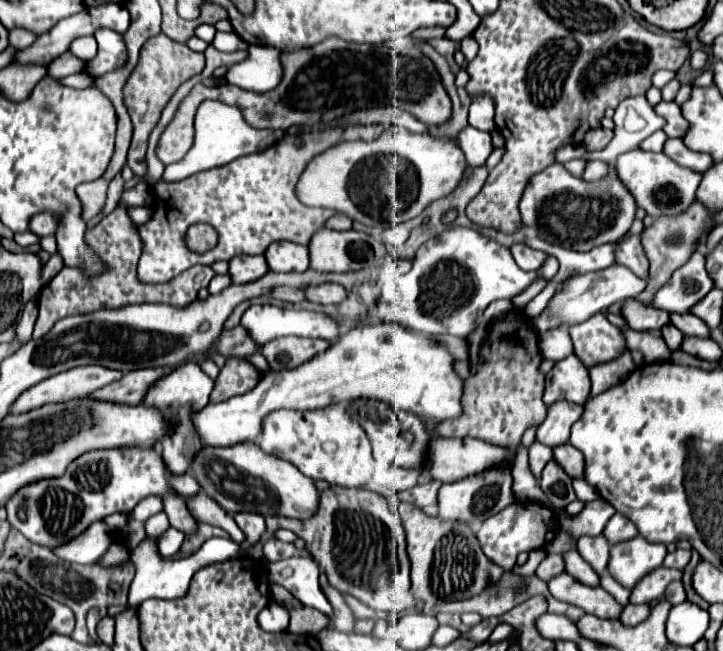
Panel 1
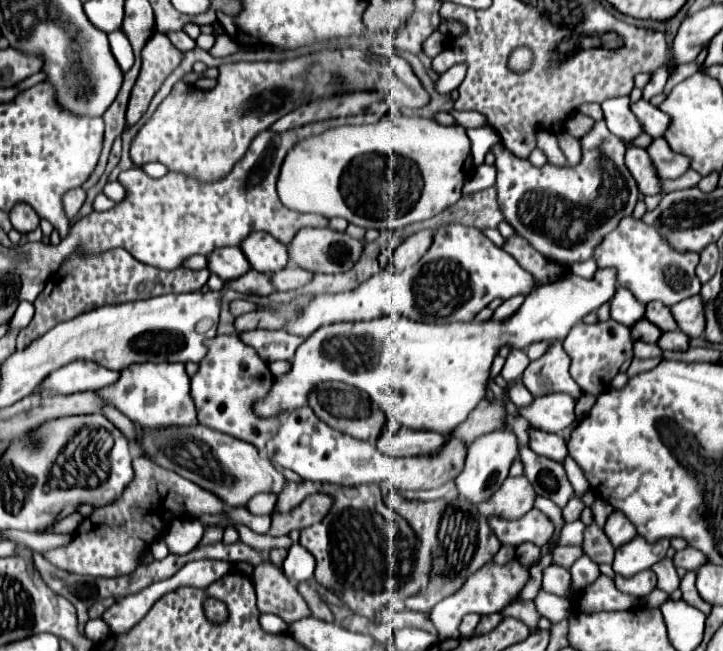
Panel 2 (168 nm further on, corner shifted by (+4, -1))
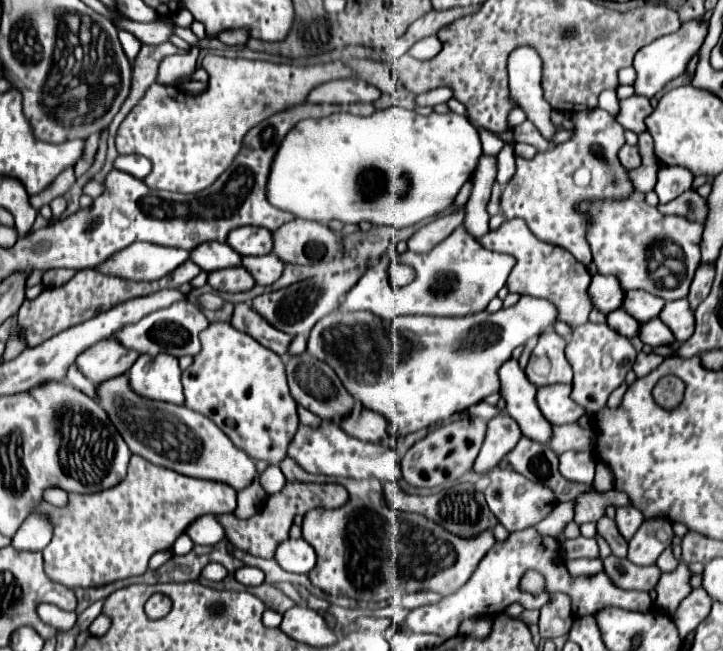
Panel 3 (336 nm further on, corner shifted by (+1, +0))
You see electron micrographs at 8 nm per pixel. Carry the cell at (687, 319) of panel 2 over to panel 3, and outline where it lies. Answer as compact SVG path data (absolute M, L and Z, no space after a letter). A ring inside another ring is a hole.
M686 299L666 303L660 319L672 329L678 341L688 341L694 333L694 311L690 311L690 303L686 303Z

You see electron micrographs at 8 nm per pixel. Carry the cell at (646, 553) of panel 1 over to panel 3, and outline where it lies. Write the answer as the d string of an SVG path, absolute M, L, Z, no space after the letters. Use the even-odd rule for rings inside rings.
M650 519L640 525L628 543L628 559L634 565L654 565L658 555L672 545L672 523L666 519Z

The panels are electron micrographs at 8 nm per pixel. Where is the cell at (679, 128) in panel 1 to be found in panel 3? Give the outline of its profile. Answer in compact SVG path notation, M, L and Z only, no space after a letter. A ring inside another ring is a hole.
M632 95L628 99L620 101L620 115L616 117L616 121L624 127L630 129L634 133L642 133L646 131L644 119L652 113L652 105L646 97L640 95Z

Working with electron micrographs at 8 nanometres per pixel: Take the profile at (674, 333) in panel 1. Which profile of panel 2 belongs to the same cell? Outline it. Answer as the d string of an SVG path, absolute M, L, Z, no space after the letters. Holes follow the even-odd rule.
M637 320L633 326L631 326L631 338L633 340L645 340L645 342L657 342L661 330L655 328L655 324L647 322L647 320Z

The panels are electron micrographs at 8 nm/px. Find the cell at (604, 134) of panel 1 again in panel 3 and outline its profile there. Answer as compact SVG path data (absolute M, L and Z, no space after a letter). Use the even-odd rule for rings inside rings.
M584 109L574 117L574 137L562 145L552 147L546 153L536 153L532 159L516 157L516 173L514 177L506 183L500 199L500 207L506 215L506 219L524 219L528 229L542 241L558 245L566 251L570 251L580 263L590 265L592 253L590 245L586 243L586 227L590 225L590 215L580 215L578 203L582 201L602 201L602 199L628 199L630 193L634 193L634 185L630 183L628 169L618 163L618 151L626 143L624 139L624 127L606 111L602 109ZM604 157L604 159L596 159ZM584 171L584 177L576 179L576 173Z

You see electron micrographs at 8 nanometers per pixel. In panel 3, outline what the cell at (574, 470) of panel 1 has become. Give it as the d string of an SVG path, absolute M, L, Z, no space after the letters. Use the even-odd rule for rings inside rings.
M508 359L498 373L502 383L500 393L506 399L506 411L520 425L522 435L538 443L550 443L552 425L546 423L534 399L538 389L528 383L524 371L518 367L518 361Z

